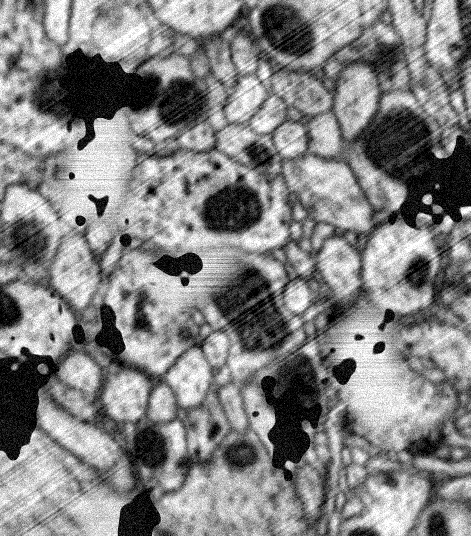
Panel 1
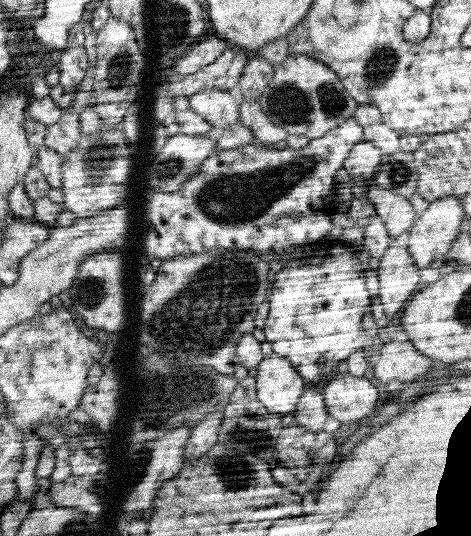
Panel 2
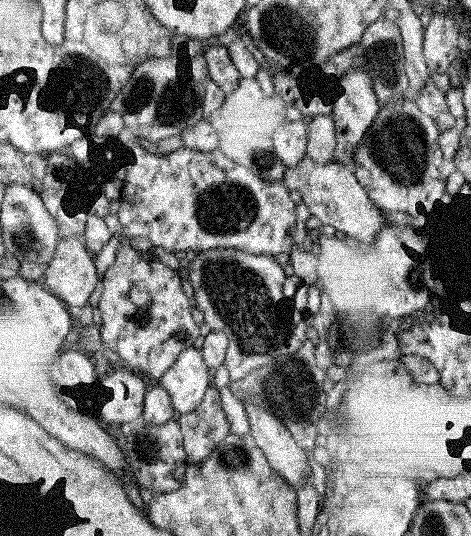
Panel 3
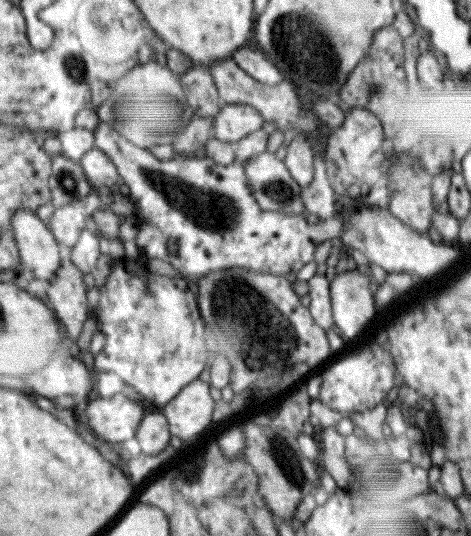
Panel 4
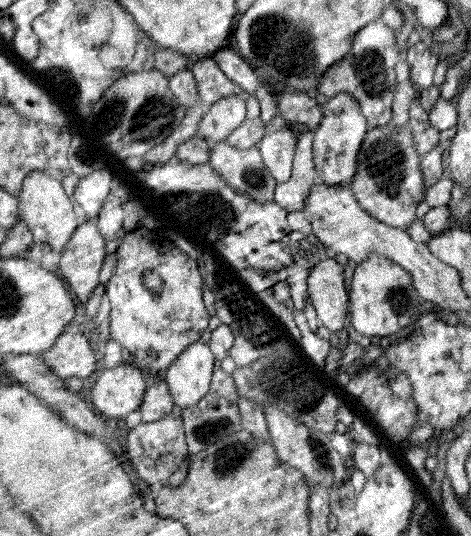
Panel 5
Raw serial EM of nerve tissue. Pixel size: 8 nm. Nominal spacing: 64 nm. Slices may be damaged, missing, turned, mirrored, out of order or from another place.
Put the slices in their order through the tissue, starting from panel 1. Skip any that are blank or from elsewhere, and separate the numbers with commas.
1, 3, 5, 2, 4

